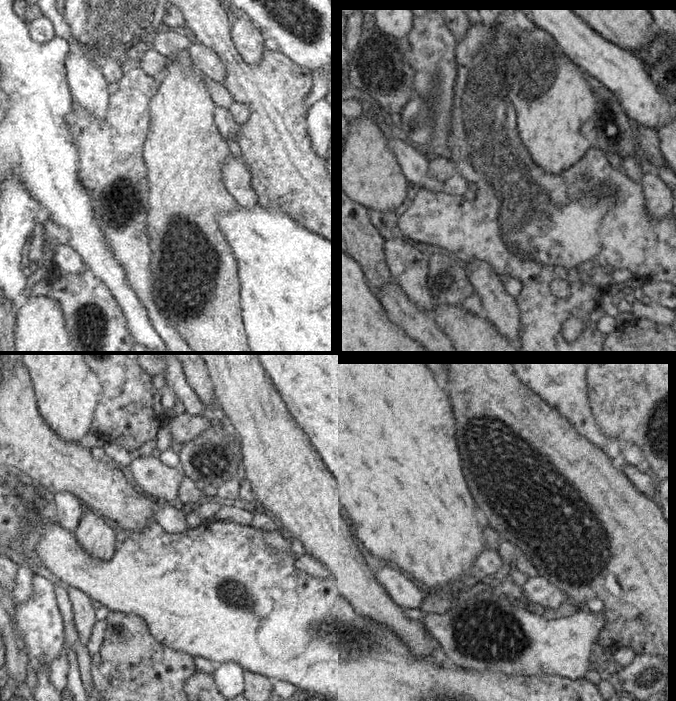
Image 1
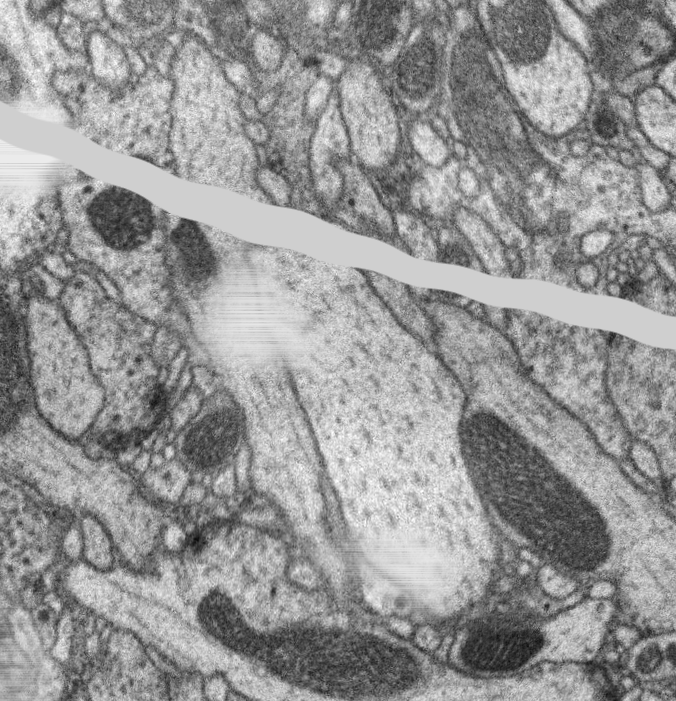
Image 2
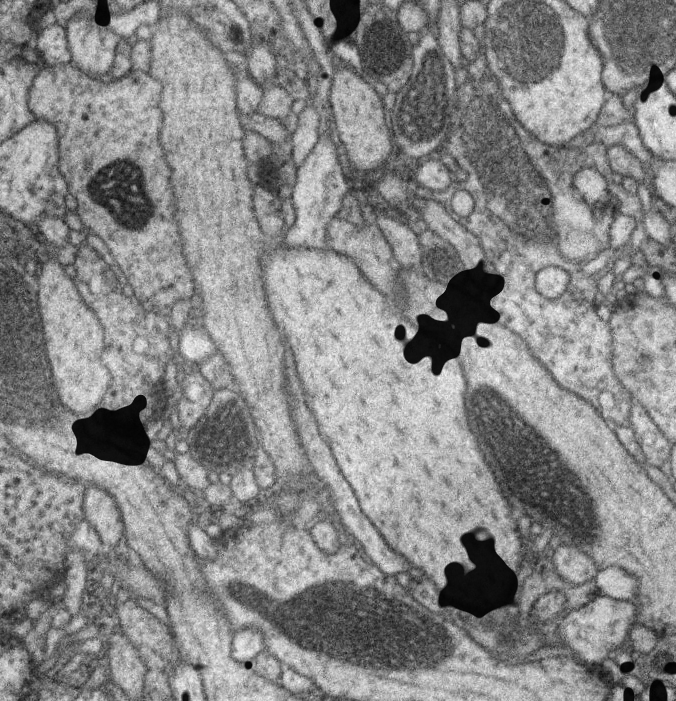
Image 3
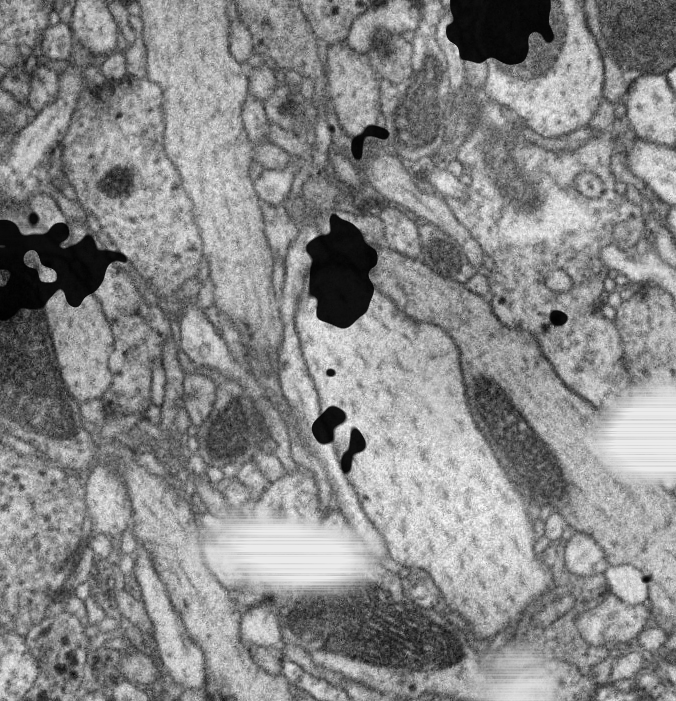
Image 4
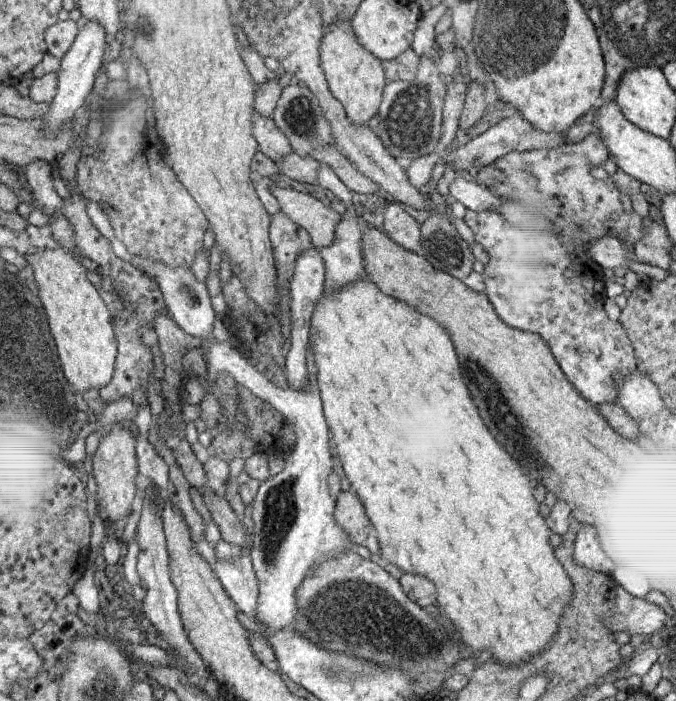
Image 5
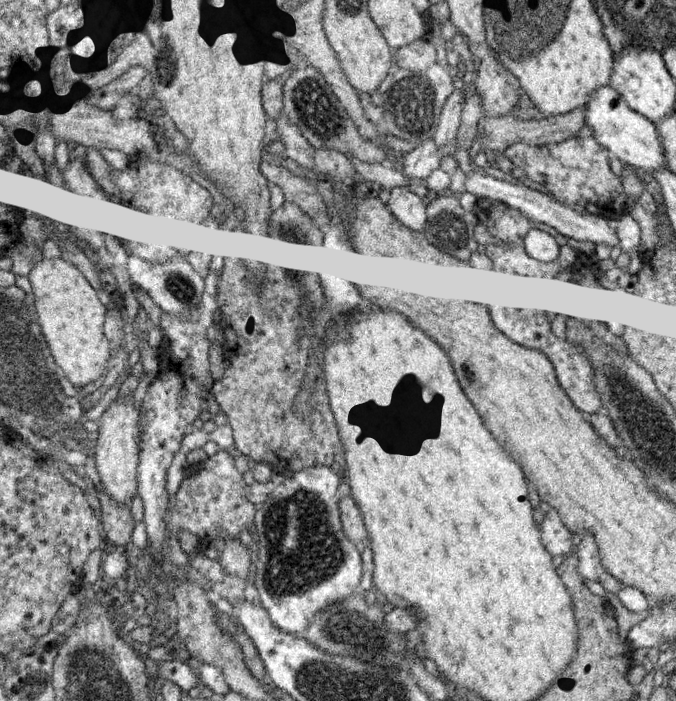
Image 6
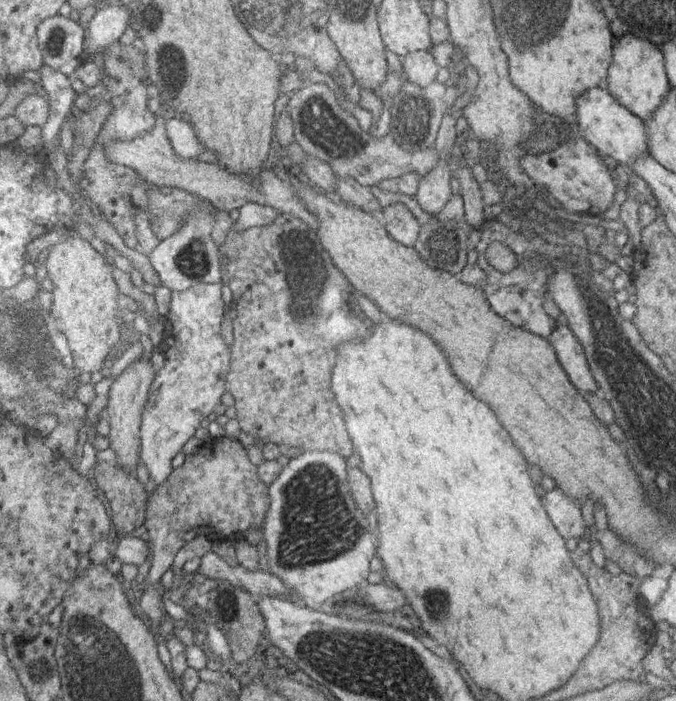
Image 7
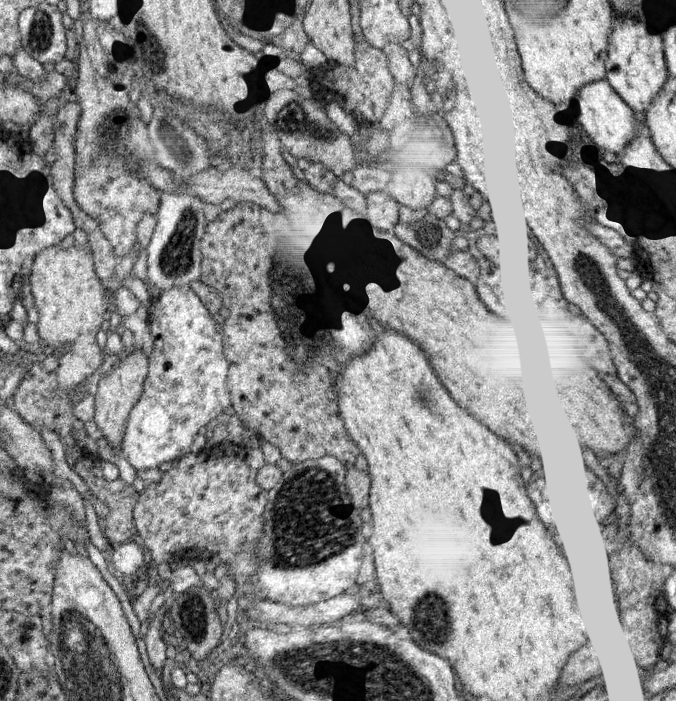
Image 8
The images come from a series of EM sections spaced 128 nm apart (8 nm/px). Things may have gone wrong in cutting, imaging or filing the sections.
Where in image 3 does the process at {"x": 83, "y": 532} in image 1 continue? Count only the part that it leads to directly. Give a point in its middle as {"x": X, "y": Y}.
{"x": 102, "y": 511}

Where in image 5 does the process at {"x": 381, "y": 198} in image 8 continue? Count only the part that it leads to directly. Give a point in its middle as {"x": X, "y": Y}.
{"x": 399, "y": 225}

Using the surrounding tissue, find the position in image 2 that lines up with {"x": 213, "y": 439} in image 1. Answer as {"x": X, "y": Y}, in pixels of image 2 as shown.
{"x": 208, "y": 426}

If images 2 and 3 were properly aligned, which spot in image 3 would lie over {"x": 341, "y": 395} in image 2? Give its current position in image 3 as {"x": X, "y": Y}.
{"x": 343, "y": 400}

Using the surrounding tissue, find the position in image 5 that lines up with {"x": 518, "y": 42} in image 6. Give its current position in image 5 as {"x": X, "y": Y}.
{"x": 516, "y": 50}

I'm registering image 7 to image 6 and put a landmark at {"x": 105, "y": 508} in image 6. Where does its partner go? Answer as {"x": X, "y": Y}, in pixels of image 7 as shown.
{"x": 110, "y": 498}

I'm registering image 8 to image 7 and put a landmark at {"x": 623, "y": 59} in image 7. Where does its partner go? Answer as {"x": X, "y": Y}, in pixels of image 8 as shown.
{"x": 626, "y": 62}

